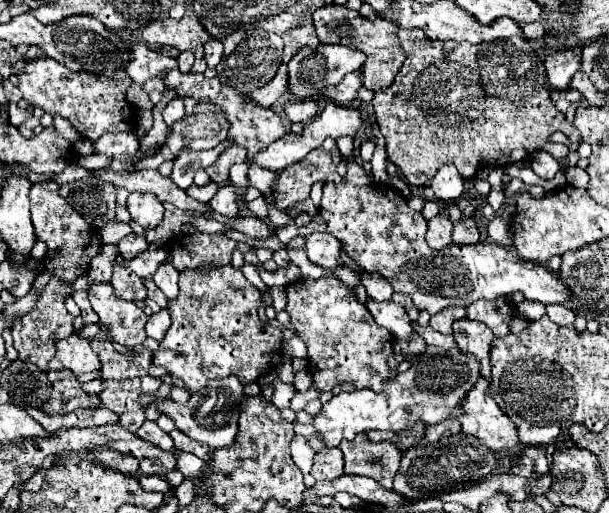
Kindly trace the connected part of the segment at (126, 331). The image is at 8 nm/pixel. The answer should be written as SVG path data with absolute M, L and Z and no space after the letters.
M92 281L88 287L88 299L92 303L92 309L100 317L100 323L110 329L110 335L116 343L132 347L146 339L144 325L148 317L136 303L114 297L110 283Z

